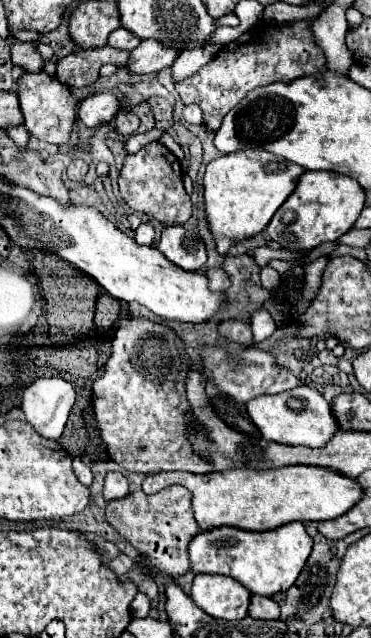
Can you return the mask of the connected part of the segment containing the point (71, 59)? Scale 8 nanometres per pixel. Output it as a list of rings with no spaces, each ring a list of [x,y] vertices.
[[[102,46],[94,50],[78,50],[58,60],[56,64],[56,78],[64,80],[66,86],[88,86],[96,82],[100,76],[102,64],[124,66],[128,60],[126,50],[114,50],[112,46]]]

